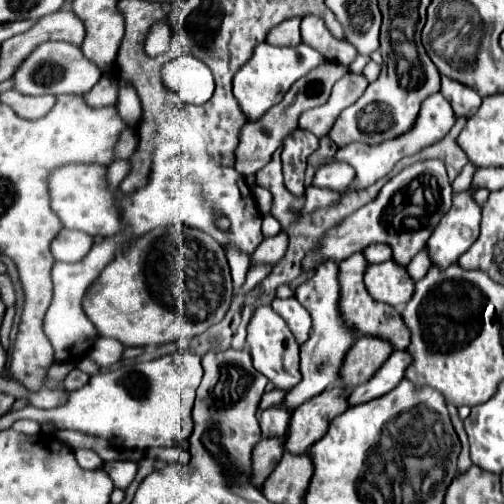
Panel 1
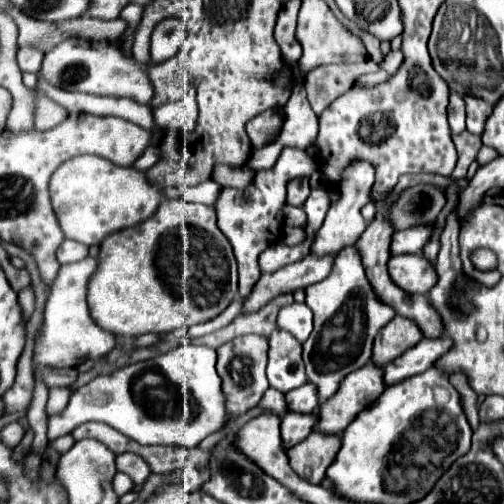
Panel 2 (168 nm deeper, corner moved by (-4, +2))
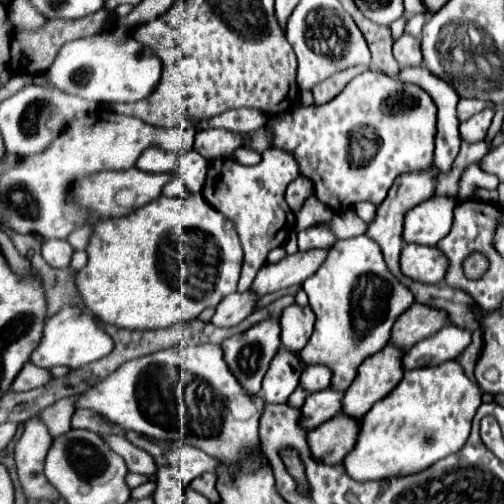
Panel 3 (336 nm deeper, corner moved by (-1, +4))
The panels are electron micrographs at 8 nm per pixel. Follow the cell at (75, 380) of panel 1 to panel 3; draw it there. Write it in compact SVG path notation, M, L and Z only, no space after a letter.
M27 362L27 366L23 366L21 374L15 378L15 382L13 382L11 388L15 388L17 392L23 392L23 390L45 386L49 380L51 380L51 372L49 370L39 368L39 366Z

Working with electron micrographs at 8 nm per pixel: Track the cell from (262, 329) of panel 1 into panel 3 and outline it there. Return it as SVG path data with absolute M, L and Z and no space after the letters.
M279 346L263 378L263 388L261 388L263 400L273 404L285 404L287 396L297 388L301 372L303 368L299 364L297 354L285 346Z

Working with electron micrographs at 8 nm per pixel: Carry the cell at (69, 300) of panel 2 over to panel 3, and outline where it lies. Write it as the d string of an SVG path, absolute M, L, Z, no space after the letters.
M63 306L57 314L45 320L43 336L39 346L31 354L31 362L41 368L53 368L53 366L69 366L69 368L81 368L85 364L91 364L103 356L107 356L113 350L113 342L107 336L107 332L95 322L95 318L89 312L83 312L77 306Z

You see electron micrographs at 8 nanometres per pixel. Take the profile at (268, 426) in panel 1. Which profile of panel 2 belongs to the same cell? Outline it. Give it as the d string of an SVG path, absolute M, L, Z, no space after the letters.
M306 382L302 384L302 388L288 392L286 402L288 402L288 410L292 412L314 412L318 406L318 392L312 382Z

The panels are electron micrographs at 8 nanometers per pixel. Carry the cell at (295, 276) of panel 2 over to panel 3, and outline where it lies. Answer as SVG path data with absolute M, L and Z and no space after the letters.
M255 290L229 294L227 298L223 298L223 300L219 302L217 312L215 312L215 316L211 318L211 322L213 322L215 326L223 326L223 328L237 326L237 324L243 322L249 314L255 312L259 300L261 300L261 296L259 296Z

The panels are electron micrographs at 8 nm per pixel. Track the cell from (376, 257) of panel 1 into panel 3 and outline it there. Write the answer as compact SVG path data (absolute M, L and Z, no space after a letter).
M433 196L419 206L411 208L405 216L403 226L403 242L435 246L441 238L445 238L453 224L453 208L455 198L449 196Z

